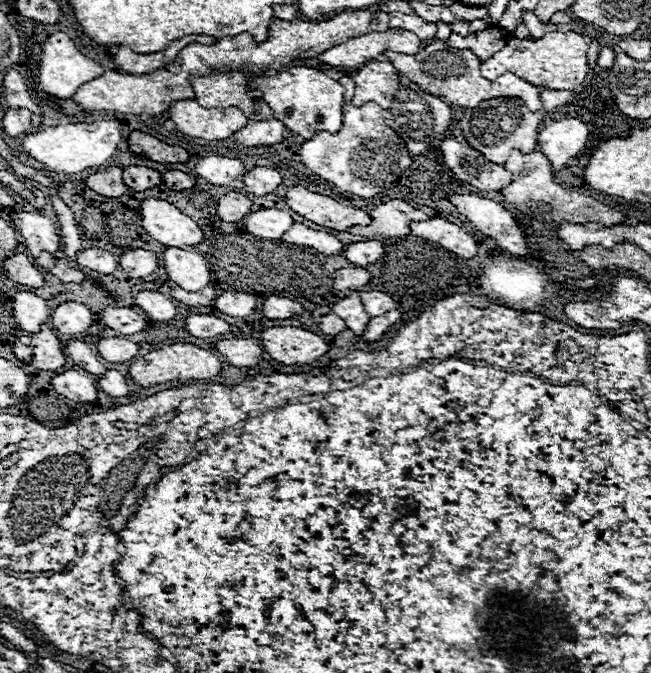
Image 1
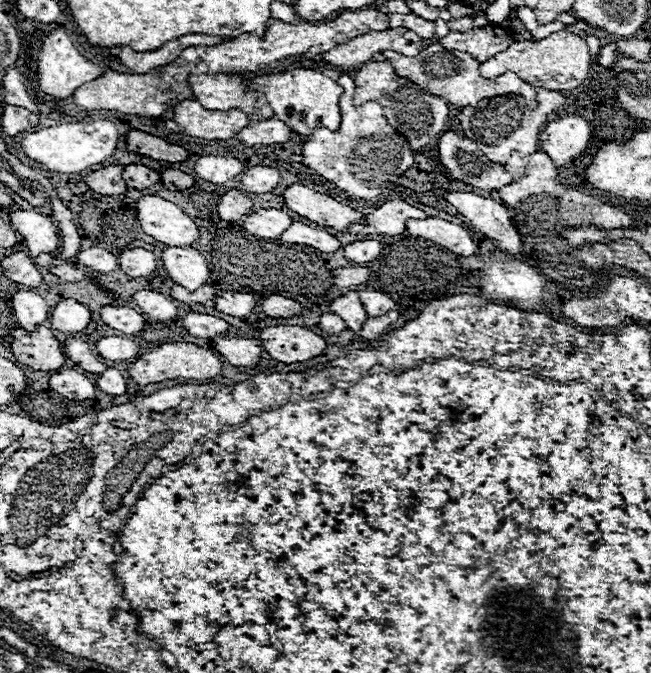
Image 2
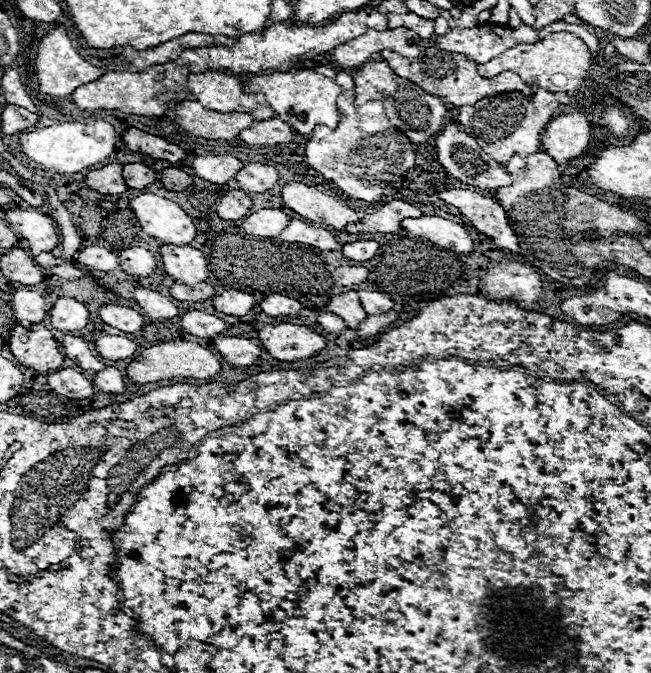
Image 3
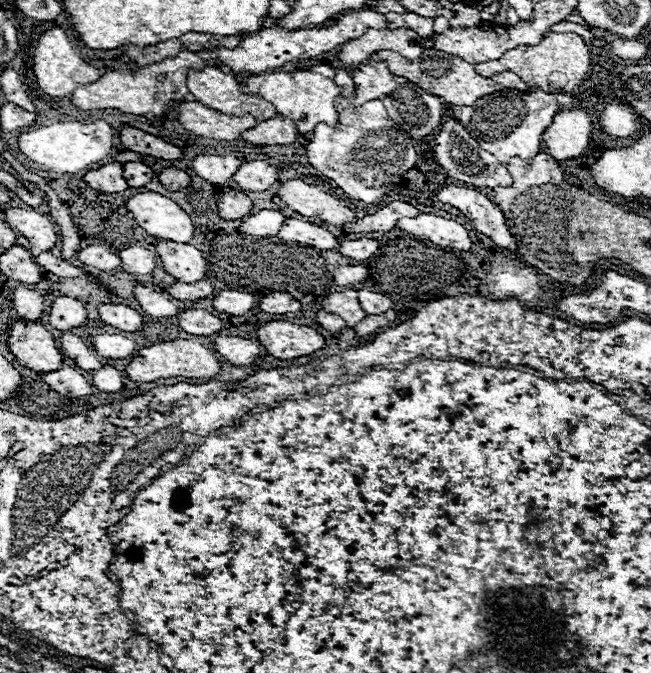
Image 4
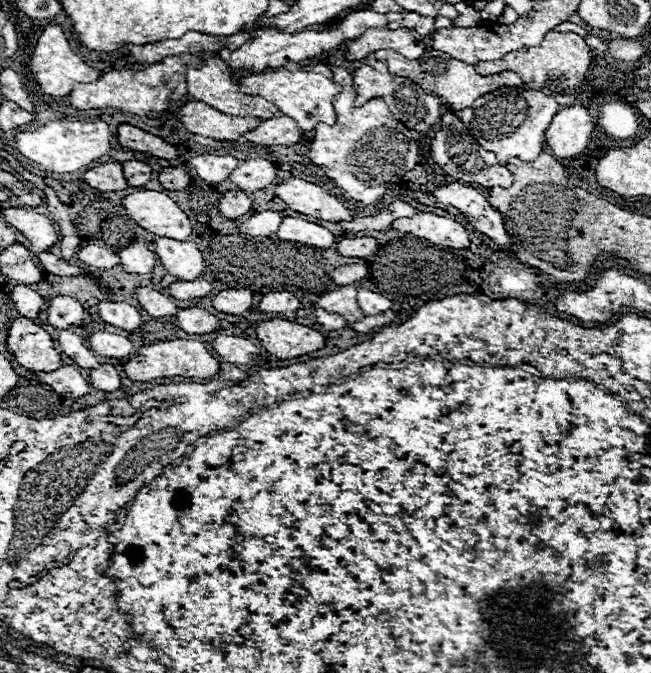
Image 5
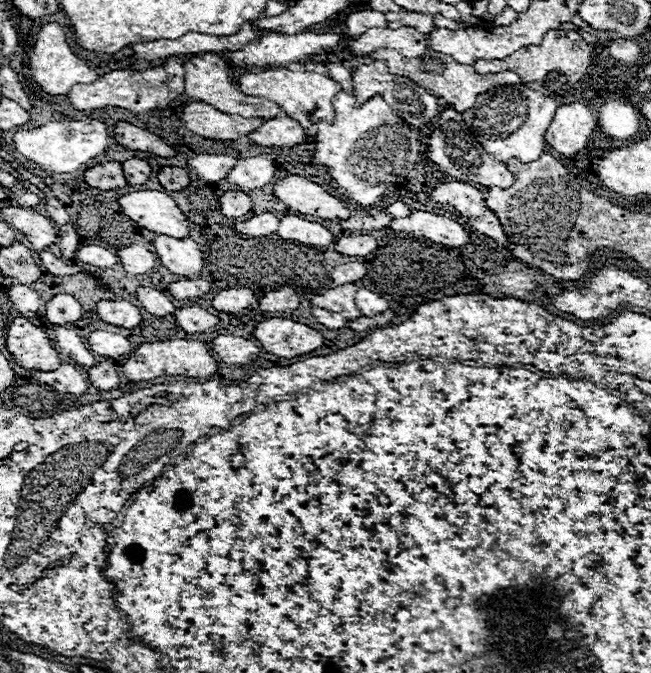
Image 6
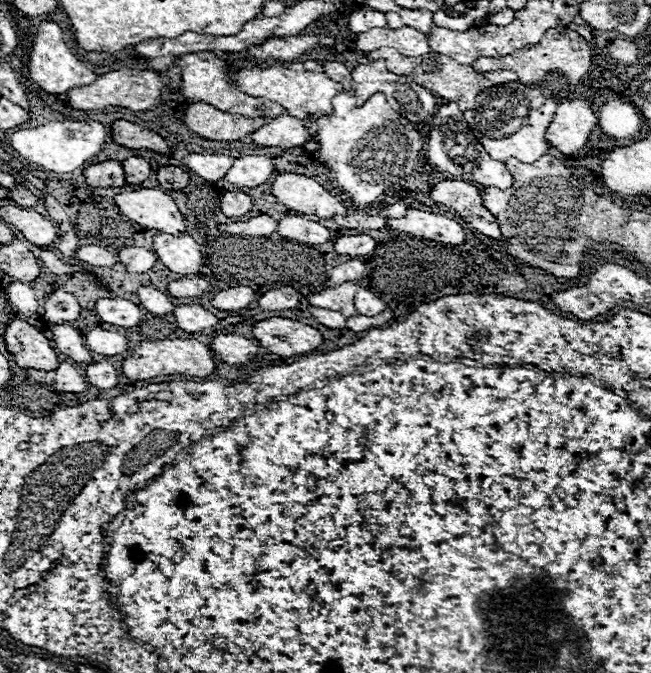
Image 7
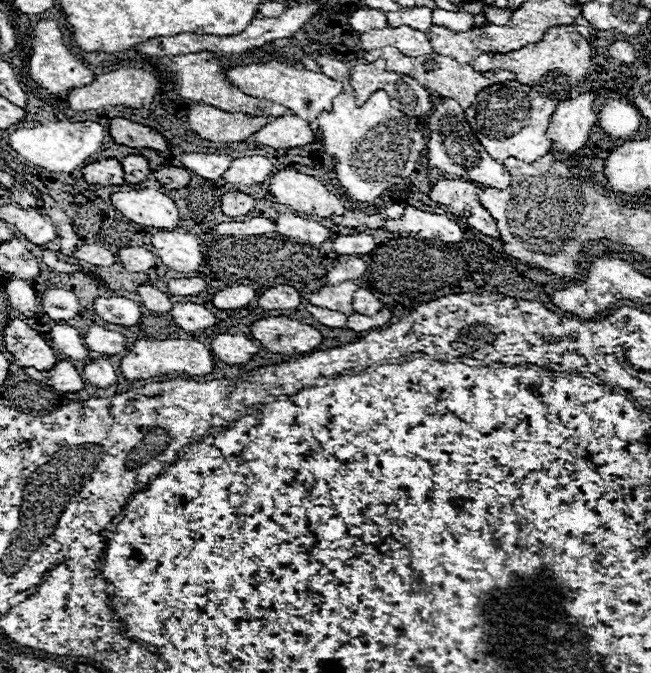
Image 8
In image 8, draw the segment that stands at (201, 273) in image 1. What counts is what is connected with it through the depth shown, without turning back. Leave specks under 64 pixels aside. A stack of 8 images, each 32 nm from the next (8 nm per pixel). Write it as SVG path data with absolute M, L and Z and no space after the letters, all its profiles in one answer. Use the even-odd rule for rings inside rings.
M158 230L150 236L150 240L156 254L168 268L184 274L198 270L202 262L202 252L194 234L184 230L174 230L174 232Z

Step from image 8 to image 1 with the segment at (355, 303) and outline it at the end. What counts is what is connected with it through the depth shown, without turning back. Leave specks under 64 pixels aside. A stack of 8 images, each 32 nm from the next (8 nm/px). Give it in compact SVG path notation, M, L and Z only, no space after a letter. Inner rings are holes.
M372 290L372 292L360 292L360 300L362 300L362 304L364 304L364 308L366 308L366 312L368 312L370 318L382 316L384 312L396 308L396 302L388 294L376 292L376 290Z

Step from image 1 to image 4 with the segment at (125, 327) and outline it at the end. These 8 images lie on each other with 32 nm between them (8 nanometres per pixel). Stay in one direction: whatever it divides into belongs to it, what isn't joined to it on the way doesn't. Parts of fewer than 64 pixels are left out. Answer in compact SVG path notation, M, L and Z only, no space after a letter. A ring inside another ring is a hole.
M100 304L98 312L106 324L124 332L134 332L142 326L140 312L128 304Z

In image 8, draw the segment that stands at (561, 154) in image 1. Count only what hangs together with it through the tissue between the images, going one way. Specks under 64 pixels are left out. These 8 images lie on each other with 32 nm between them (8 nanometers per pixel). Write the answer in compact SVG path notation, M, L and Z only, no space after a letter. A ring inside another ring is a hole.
M586 92L570 100L562 100L552 114L548 136L552 142L560 144L566 152L576 152L588 140L590 128L596 124L596 114L592 110L596 92Z

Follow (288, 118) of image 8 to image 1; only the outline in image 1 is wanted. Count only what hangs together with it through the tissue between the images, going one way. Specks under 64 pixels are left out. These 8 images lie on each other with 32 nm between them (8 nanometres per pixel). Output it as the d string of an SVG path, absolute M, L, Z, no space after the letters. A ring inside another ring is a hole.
M262 120L262 122L250 122L244 128L240 128L232 138L242 146L272 146L278 142L284 142L288 134L288 128L276 120Z

